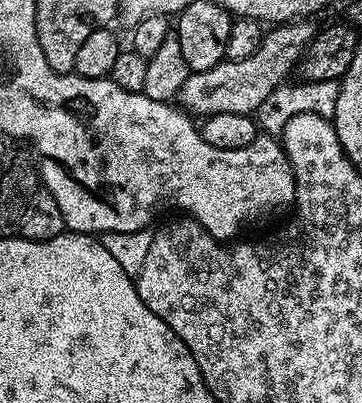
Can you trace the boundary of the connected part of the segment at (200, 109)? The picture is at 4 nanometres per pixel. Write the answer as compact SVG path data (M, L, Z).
M300 17L289 23L281 23L270 28L262 36L259 47L244 59L227 59L213 65L213 69L192 71L185 85L179 90L178 98L188 112L199 117L217 113L241 113L251 115L258 112L260 105L273 93L273 89L288 82L291 70L300 66L305 49L311 43L317 30L316 24L307 17Z

